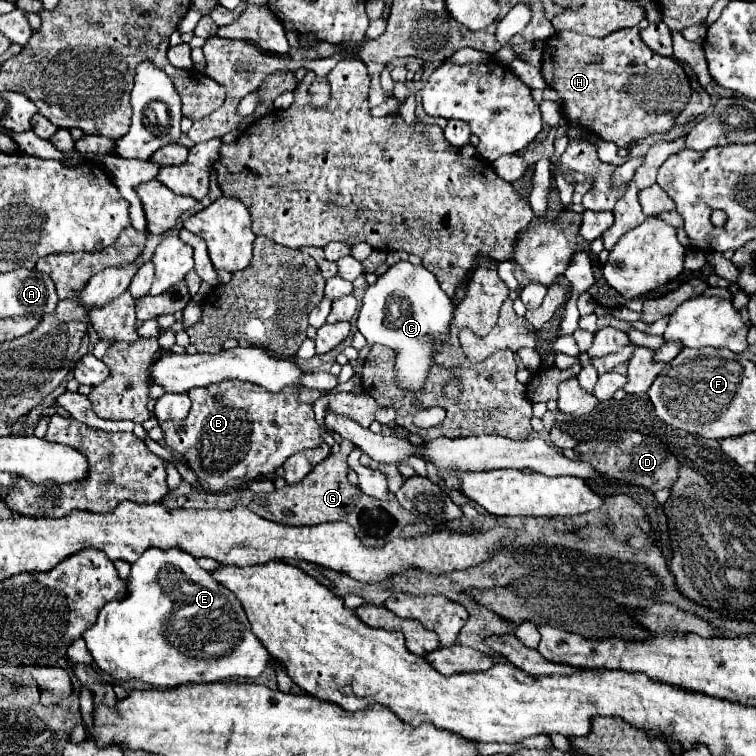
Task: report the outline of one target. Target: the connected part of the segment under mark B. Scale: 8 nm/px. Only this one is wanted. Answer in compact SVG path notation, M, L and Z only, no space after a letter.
M223 380L217 384L209 384L203 388L189 390L191 398L191 412L183 420L159 420L159 426L165 434L165 444L179 452L189 468L197 474L199 484L207 492L223 492L229 488L239 488L251 480L259 480L265 476L271 476L289 456L307 450L317 448L317 444L323 442L321 426L317 424L313 416L313 402L327 391L303 388L302 390L281 390L279 394L273 394L257 384L241 382L241 380Z

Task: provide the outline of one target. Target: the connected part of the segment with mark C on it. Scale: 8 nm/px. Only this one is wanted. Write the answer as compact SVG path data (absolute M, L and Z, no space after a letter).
M397 262L375 284L367 286L361 310L357 316L357 328L365 336L367 344L383 344L397 352L397 380L403 390L421 390L437 342L445 338L455 306L449 296L441 292L437 278L425 266L413 266L411 262Z

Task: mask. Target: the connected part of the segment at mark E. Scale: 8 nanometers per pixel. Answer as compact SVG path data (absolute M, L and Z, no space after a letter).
M149 548L149 552L143 552L143 556L131 564L131 576L127 580L127 594L123 600L111 600L105 604L105 608L101 608L97 622L93 624L93 628L83 632L83 640L87 644L87 650L93 658L93 662L107 672L109 676L113 676L119 682L125 680L141 680L143 684L147 684L149 688L177 688L181 684L199 684L199 682L231 682L237 678L257 678L263 670L265 664L269 662L269 652L265 650L265 646L261 644L261 640L251 632L251 624L241 608L241 602L237 600L237 596L233 592L229 592L225 586L221 586L211 572L203 570L197 560L193 556L189 556L187 552L179 550L179 548L169 548L169 550L159 550L159 548Z

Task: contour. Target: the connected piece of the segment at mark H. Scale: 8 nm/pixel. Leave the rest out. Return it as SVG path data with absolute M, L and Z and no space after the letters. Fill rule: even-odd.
M639 28L617 30L603 40L581 36L577 32L557 32L545 42L541 70L547 86L553 88L563 100L561 112L565 112L569 124L583 126L597 138L615 142L619 148L627 148L647 134L661 134L671 130L677 114L687 106L691 98L689 78L683 68L673 58L649 52L649 48L641 44ZM595 56L603 56L603 62L597 64L593 60Z

